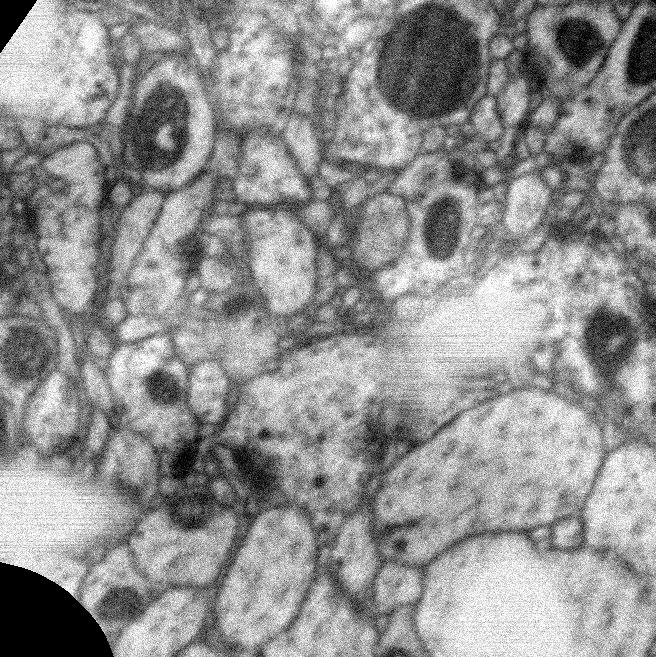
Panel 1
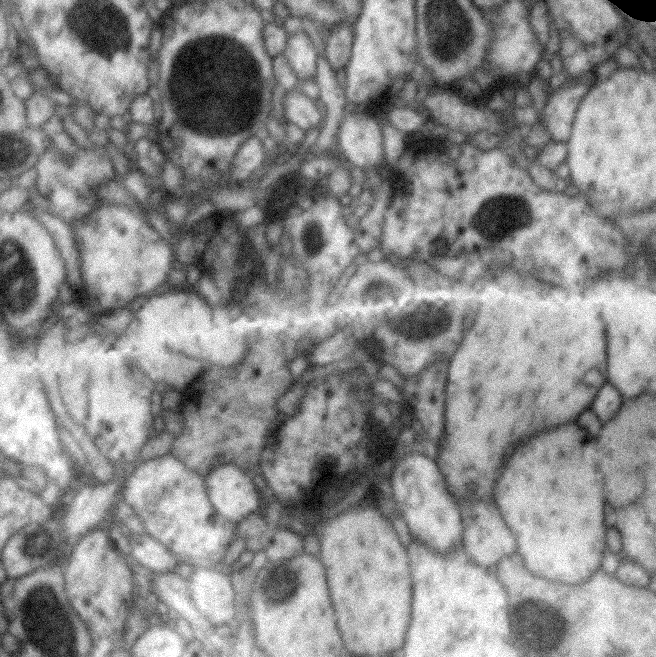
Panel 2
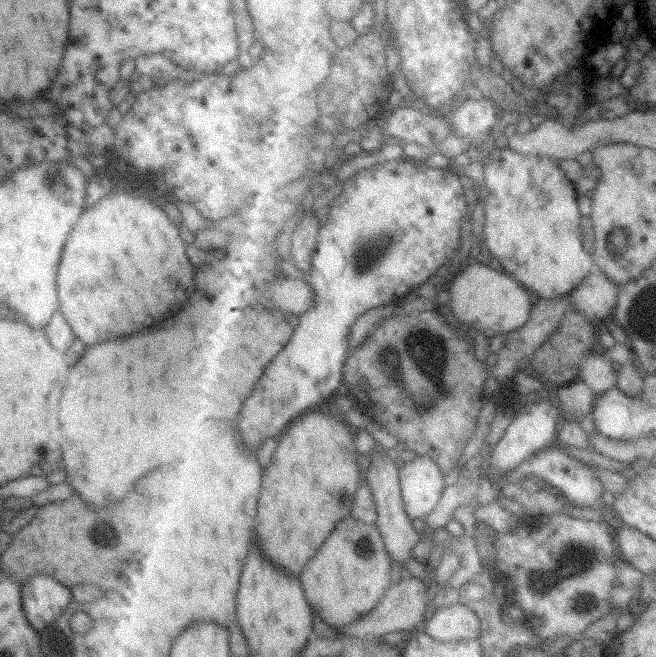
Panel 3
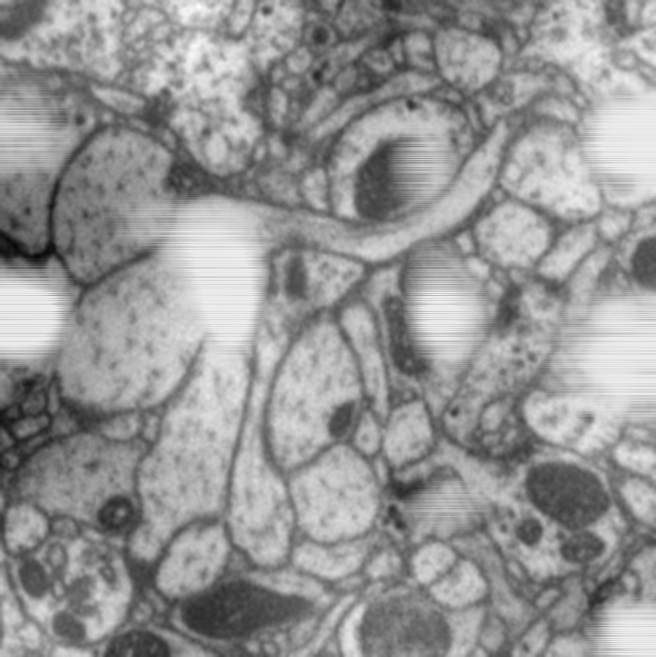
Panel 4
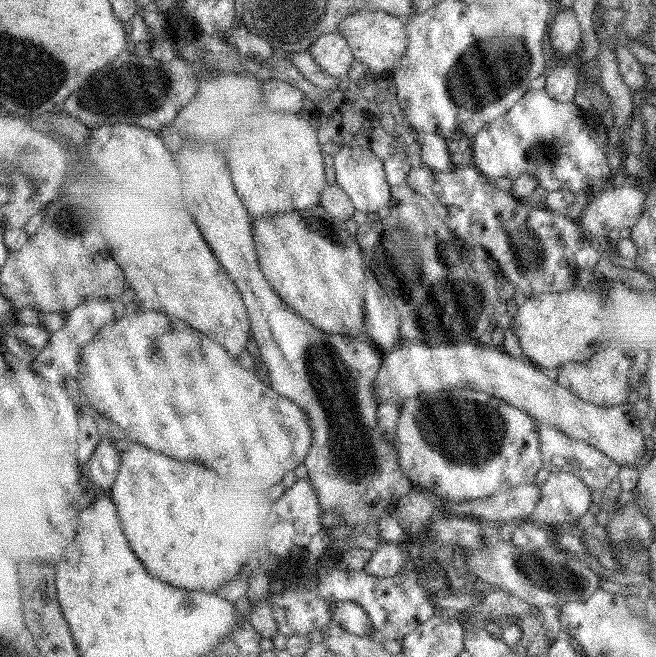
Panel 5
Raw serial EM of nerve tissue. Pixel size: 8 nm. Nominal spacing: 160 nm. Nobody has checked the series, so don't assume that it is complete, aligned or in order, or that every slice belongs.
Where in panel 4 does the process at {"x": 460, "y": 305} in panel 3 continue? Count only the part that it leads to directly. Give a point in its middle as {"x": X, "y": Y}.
{"x": 513, "y": 235}

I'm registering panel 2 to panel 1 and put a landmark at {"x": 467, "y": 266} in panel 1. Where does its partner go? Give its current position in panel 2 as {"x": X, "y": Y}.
{"x": 355, "y": 240}

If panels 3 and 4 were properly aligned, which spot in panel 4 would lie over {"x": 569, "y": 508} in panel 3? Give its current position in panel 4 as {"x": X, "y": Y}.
{"x": 562, "y": 450}

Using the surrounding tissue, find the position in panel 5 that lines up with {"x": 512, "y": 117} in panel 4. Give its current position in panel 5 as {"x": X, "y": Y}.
{"x": 580, "y": 437}

